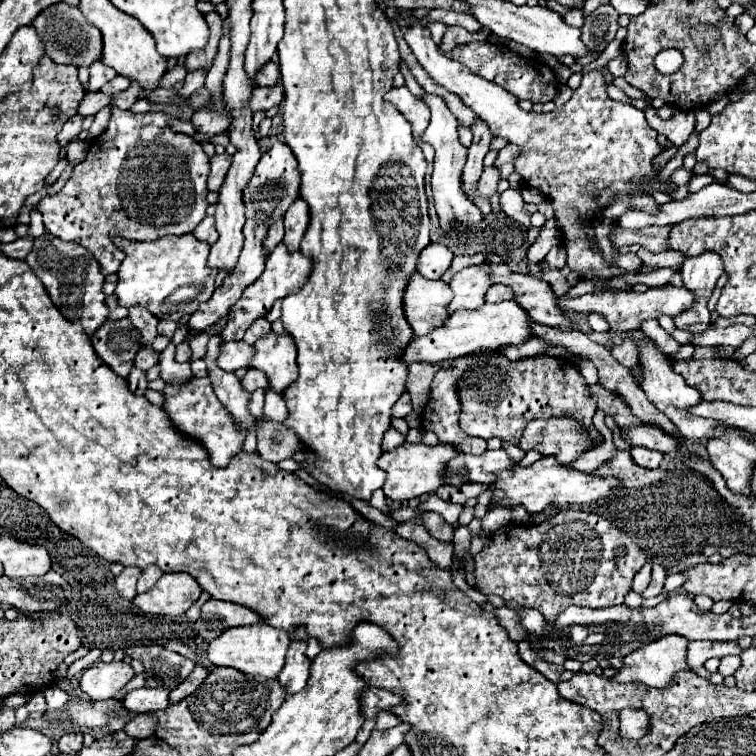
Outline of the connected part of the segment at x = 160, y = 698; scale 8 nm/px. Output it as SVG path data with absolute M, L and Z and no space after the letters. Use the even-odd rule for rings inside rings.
M139 688L139 690L131 690L125 696L125 706L131 712L143 714L143 712L157 712L157 710L165 710L169 706L169 692L161 690L161 688Z

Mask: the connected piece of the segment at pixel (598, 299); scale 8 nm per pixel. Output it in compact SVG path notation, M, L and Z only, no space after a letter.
M663 286L663 288L649 288L647 292L639 294L633 290L623 290L623 292L603 292L603 294L585 294L579 298L567 298L561 296L559 298L559 306L561 310L573 310L573 312L599 312L607 318L611 330L615 332L615 344L619 344L621 340L621 332L623 330L637 330L641 326L641 322L649 320L649 318L657 318L659 314L665 316L677 316L681 314L681 310L689 310L693 306L693 302L697 302L697 296L687 290L685 286L675 288L675 286Z

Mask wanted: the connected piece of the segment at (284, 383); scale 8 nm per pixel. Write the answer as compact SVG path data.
M273 330L255 342L255 358L251 368L259 368L269 376L269 388L283 392L297 378L295 354L297 346L287 332L275 334Z

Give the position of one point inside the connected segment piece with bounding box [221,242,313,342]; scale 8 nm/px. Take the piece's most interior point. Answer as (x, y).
(285, 273)

